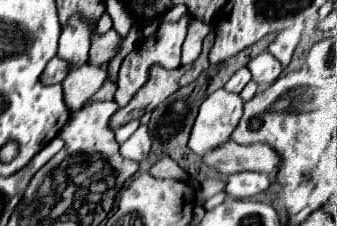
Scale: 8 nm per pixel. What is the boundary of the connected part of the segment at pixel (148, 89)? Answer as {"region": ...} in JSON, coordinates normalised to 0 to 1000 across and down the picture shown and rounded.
{"region":[[[623,137],[605,173],[605,217],[599,217],[593,252],[570,288],[534,288],[528,305],[487,305],[475,288],[463,288],[463,296],[451,288],[427,385],[386,438],[386,456],[374,473],[356,473],[338,500],[338,518],[326,527],[326,571],[344,580],[350,562],[374,553],[380,535],[415,527],[427,500],[445,500],[487,438],[499,438],[510,412],[522,412],[540,376],[588,350],[588,332],[623,296],[617,235],[635,199],[635,173],[641,173],[641,146]]]}

